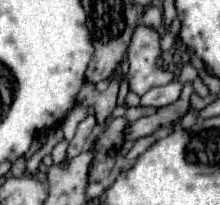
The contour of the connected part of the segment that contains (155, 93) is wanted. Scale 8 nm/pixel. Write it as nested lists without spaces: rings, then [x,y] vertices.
[[[178,80],[168,82],[166,86],[158,86],[158,88],[150,88],[142,98],[140,98],[140,106],[152,106],[152,108],[162,108],[168,106],[172,102],[176,102],[180,98],[180,90],[182,84]]]

